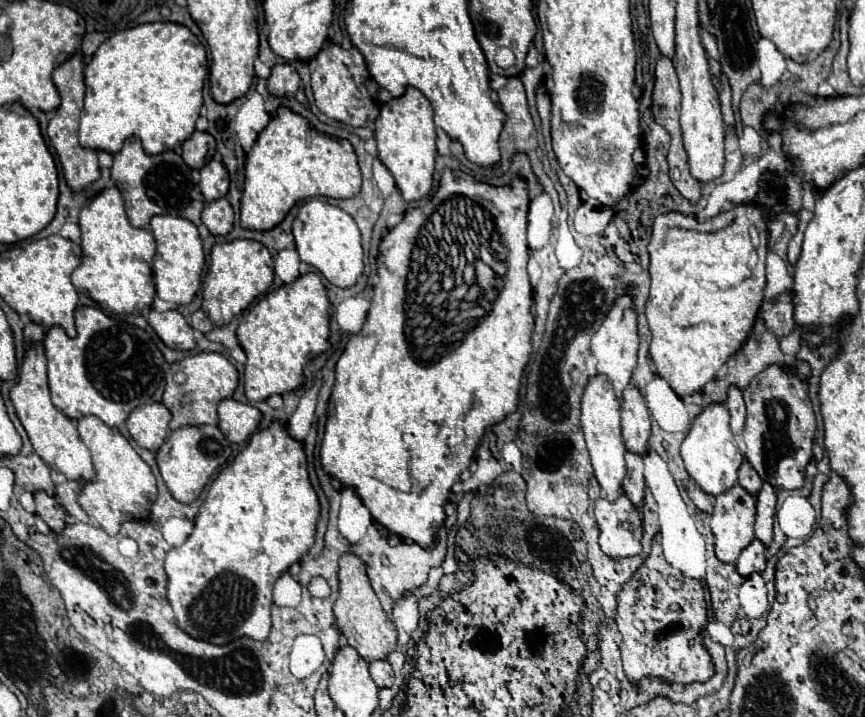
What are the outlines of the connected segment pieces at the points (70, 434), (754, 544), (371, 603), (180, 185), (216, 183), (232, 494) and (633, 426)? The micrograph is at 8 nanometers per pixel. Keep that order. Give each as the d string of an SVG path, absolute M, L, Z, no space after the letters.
M32 342L26 350L18 382L10 390L10 400L14 404L14 410L28 432L28 438L36 450L36 454L52 468L62 472L68 480L94 480L94 468L90 460L90 450L82 442L76 424L68 420L52 402L48 392L48 378L46 378L46 356L42 342Z
M754 538L750 542L750 546L746 546L742 550L742 554L738 556L738 562L736 562L738 572L742 576L750 576L754 572L762 572L764 564L766 564L764 552L766 552L766 546L762 546L762 542L758 542L758 538Z
M342 554L340 556L340 596L334 604L334 616L336 616L336 626L340 628L342 634L348 636L348 644L358 650L358 654L364 660L378 660L386 658L398 640L398 632L394 622L388 618L388 614L382 610L378 596L374 594L374 588L370 586L370 578L366 574L366 564L356 556L356 554Z
M132 136L124 142L124 148L114 154L112 180L122 192L130 224L136 228L146 228L150 218L156 214L176 216L190 204L190 192L194 188L192 168L184 164L182 156L176 158L174 150L164 150L160 154L146 154L140 138Z
M210 160L202 170L200 170L200 190L206 198L206 202L212 202L216 198L226 196L230 186L228 170L220 160Z
M274 420L258 436L248 440L248 446L226 466L212 482L204 504L194 522L194 532L182 546L176 546L166 556L168 600L178 626L194 638L226 644L240 636L254 640L268 638L272 590L278 576L308 554L314 544L316 524L320 520L320 502L308 476L308 460L300 440L288 434L286 424Z
M630 384L622 394L620 404L622 414L622 436L626 440L626 448L636 454L644 454L648 450L650 438L650 414L642 392L636 384Z

